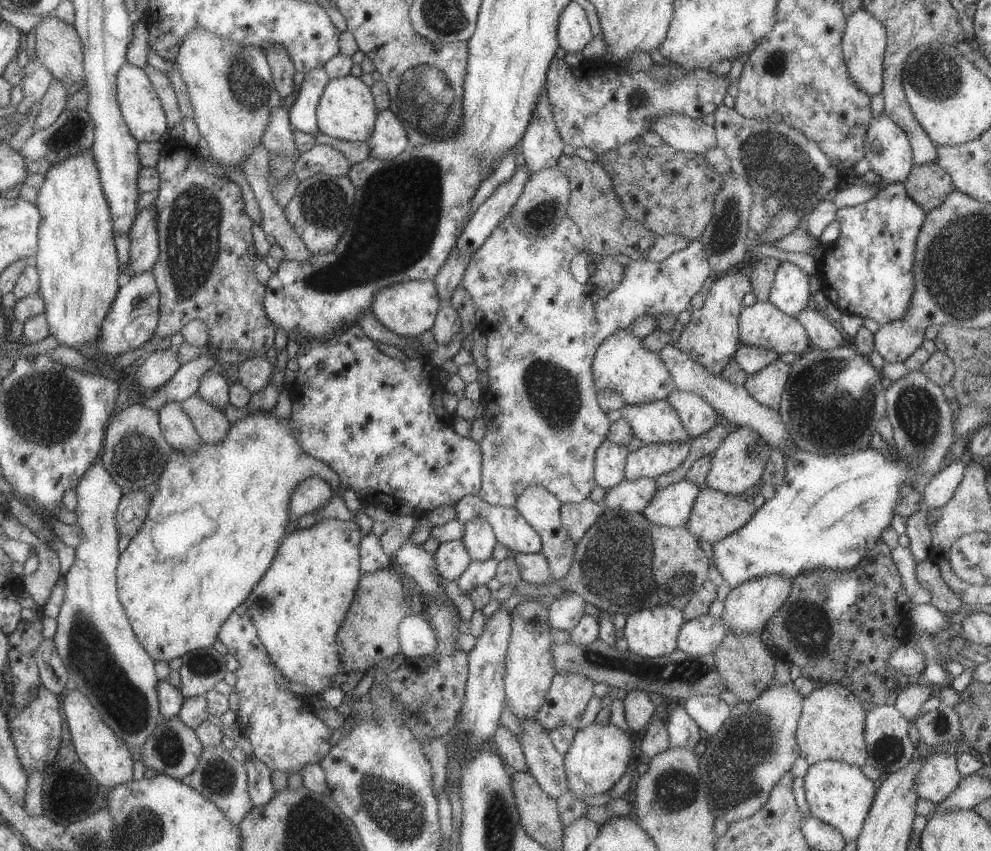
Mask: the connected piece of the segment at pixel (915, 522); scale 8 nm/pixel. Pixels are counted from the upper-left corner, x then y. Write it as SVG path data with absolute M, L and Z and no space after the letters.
M918 508L905 519L905 531L909 539L908 549L916 562L928 558L927 553L930 547L930 528L927 522L928 508Z

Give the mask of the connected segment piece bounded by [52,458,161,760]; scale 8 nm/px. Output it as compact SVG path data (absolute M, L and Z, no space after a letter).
M94 458L82 474L76 490L77 526L81 529L81 541L74 548L75 560L64 577L64 595L56 618L57 628L52 638L61 662L69 676L77 676L77 690L86 696L101 720L128 746L133 760L140 760L140 748L161 718L158 711L154 660L143 650L132 631L129 619L117 596L116 568L118 563L118 528L115 511L122 494L120 486L104 469L102 460Z

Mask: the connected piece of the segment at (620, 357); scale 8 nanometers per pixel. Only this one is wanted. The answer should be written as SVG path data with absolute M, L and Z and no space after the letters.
M629 329L606 336L596 348L592 362L594 387L619 393L625 405L650 403L665 399L674 389L674 382L657 353L643 347L641 339Z

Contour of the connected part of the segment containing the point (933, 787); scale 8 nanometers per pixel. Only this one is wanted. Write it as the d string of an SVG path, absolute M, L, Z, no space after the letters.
M944 749L938 750L922 758L915 777L917 796L938 805L955 790L960 778L954 756Z

